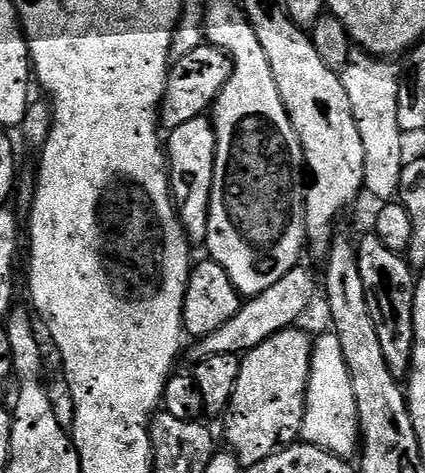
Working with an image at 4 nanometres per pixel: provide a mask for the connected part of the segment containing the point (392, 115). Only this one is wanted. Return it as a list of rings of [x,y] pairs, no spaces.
[[[355,50],[340,75],[342,86],[349,96],[354,122],[365,147],[364,189],[379,198],[378,200],[392,199],[398,193],[405,161],[405,136],[397,122],[397,96],[400,95],[402,67],[393,62],[396,61]]]

